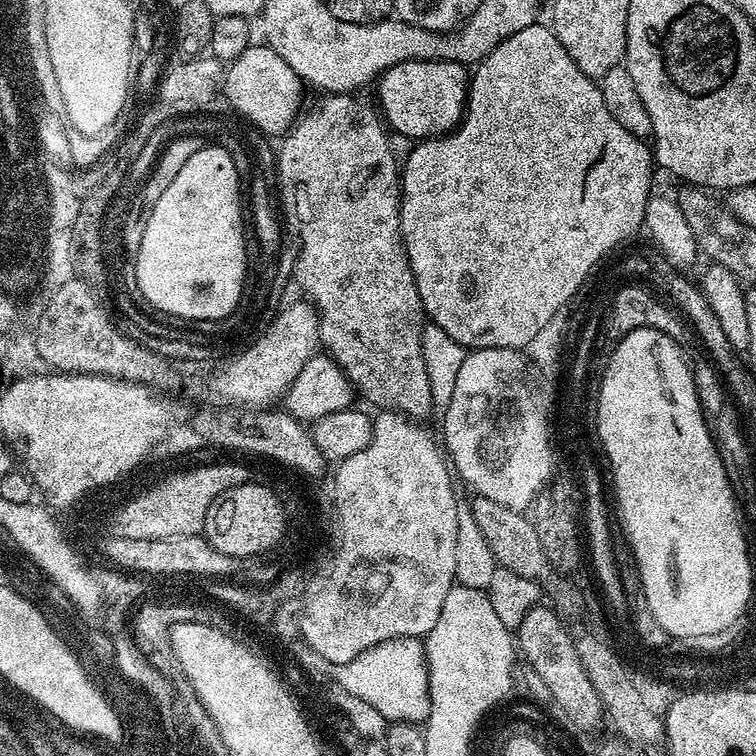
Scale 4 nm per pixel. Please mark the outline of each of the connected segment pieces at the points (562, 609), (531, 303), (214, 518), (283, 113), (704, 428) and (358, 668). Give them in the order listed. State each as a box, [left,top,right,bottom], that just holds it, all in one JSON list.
[[470,495,582,618],[400,22,654,350],[203,482,284,556],[222,46,302,137],[597,328,748,642],[330,637,430,723]]

